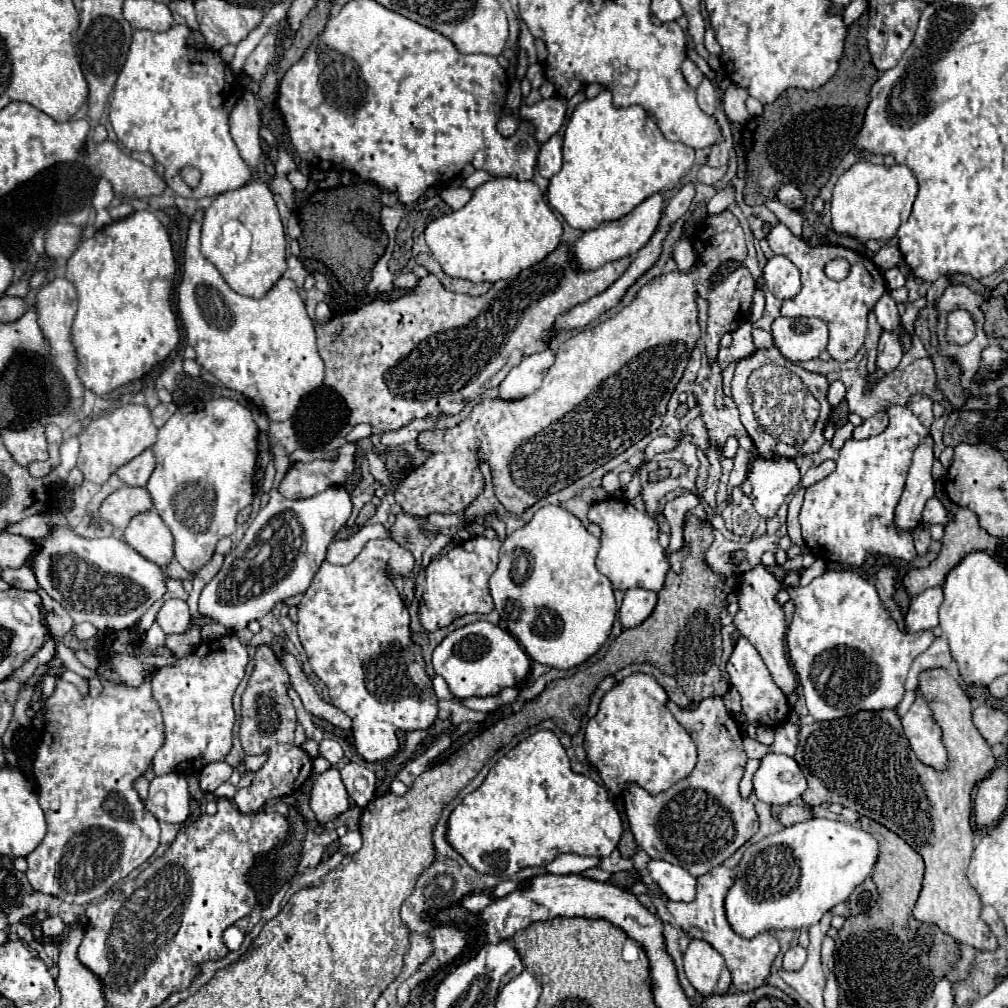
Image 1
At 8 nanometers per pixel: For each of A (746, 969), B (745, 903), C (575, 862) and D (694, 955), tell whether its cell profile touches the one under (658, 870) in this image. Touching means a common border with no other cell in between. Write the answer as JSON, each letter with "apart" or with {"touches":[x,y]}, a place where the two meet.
{"A":{"touches":[682,900]},"B":"apart","C":"apart","D":"apart"}

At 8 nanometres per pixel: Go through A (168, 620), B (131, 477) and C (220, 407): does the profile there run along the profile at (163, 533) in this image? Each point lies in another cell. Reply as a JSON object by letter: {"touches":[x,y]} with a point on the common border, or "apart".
{"A":"apart","B":"apart","C":{"touches":[167,528]}}

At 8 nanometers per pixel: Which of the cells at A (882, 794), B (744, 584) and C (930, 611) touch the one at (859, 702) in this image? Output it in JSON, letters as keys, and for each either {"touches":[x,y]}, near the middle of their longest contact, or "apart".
{"A":{"touches":[855,712]},"B":{"touches":[788,656]},"C":{"touches":[918,631]}}

